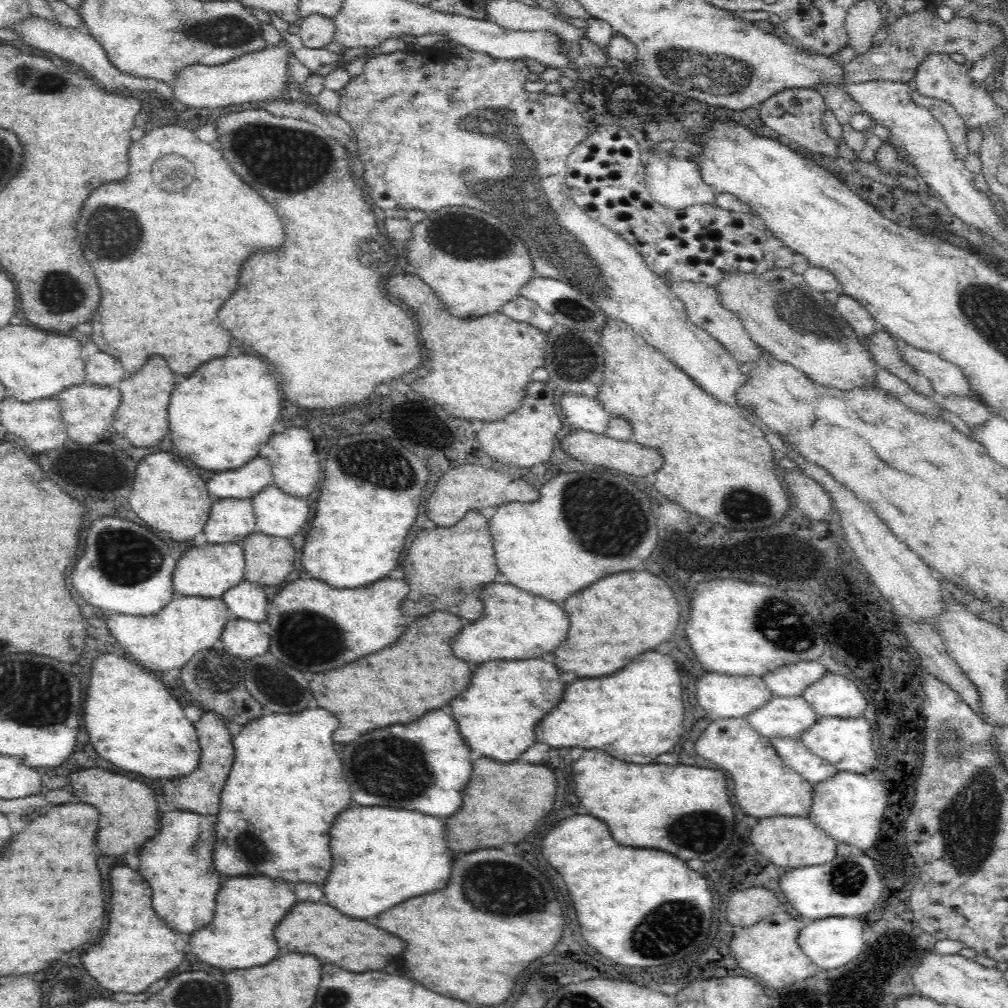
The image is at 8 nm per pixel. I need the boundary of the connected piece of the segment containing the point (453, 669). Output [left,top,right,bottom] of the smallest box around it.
[310,612,472,744]

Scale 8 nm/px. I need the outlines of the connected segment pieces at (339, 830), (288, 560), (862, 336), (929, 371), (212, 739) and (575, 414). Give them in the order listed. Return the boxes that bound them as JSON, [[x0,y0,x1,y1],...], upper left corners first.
[[326,808,452,918],[242,532,296,588],[835,294,876,342],[894,343,976,398],[164,711,234,816],[560,391,613,435]]

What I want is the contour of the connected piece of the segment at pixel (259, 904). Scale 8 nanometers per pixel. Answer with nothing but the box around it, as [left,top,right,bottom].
[190,878,296,968]

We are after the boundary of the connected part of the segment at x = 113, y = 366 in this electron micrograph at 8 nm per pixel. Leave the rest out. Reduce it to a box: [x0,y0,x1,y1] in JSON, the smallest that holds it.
[85,352,124,387]

